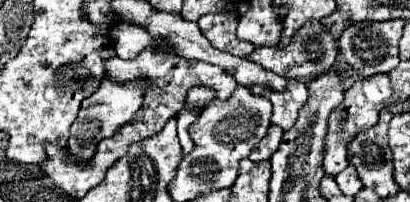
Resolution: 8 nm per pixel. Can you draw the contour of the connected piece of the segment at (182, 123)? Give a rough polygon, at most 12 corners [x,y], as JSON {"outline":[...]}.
{"outline":[[182,108],[177,133],[184,155],[194,149],[188,128],[204,110]]}

